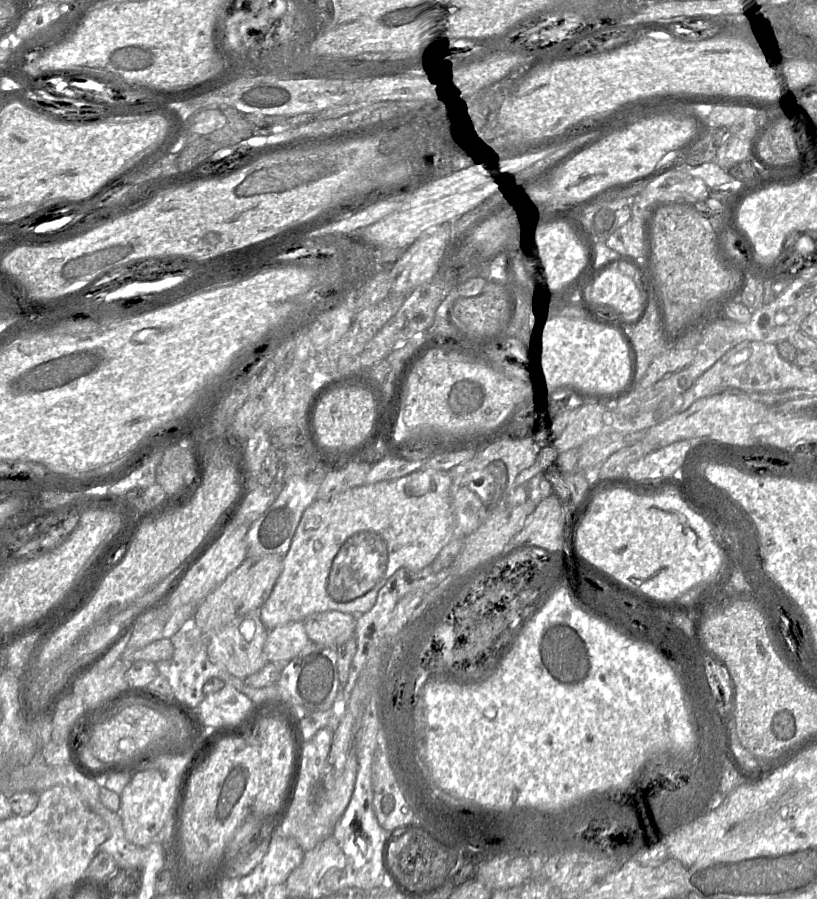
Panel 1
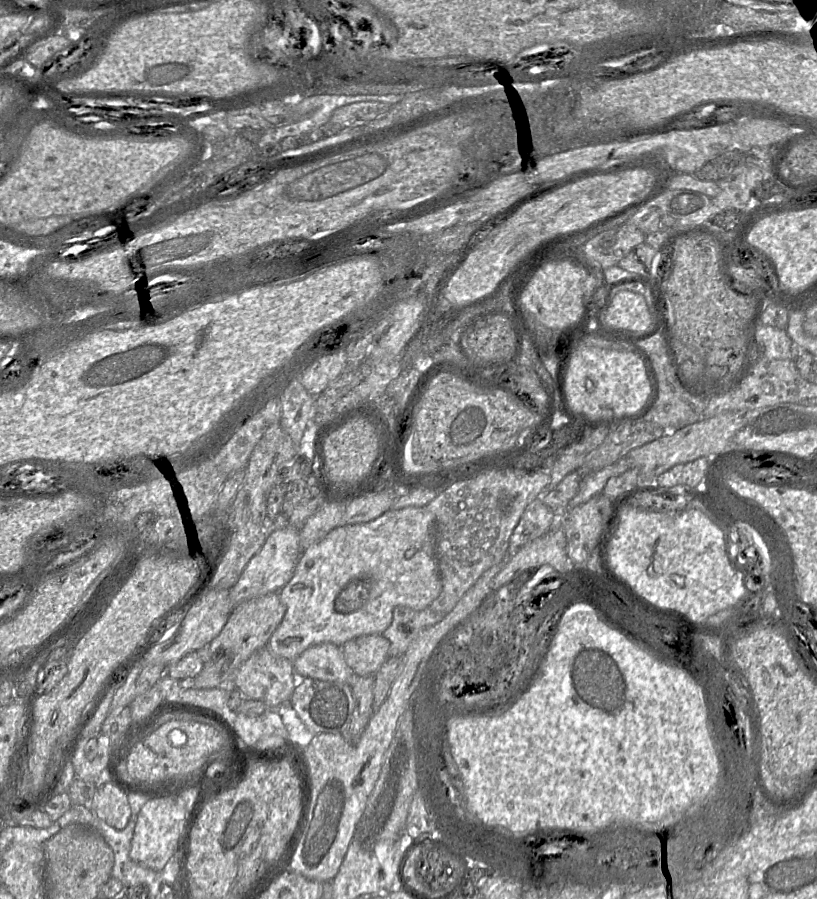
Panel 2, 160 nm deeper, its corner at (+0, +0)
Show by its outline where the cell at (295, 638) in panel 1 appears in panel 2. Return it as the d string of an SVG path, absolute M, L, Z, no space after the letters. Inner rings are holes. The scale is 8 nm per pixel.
M321 643L307 648L293 662L299 678L313 678L336 683L348 683L354 673L347 665L340 647Z

